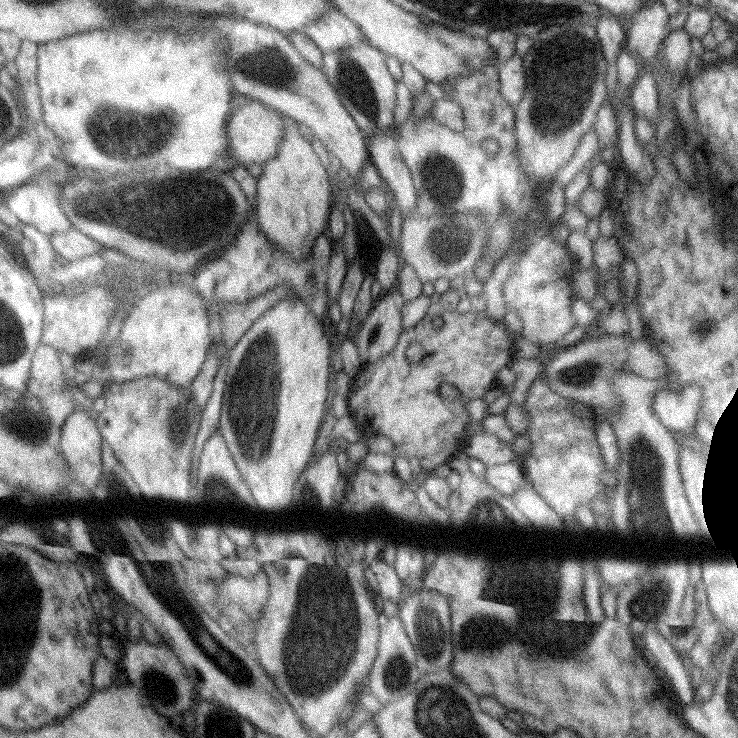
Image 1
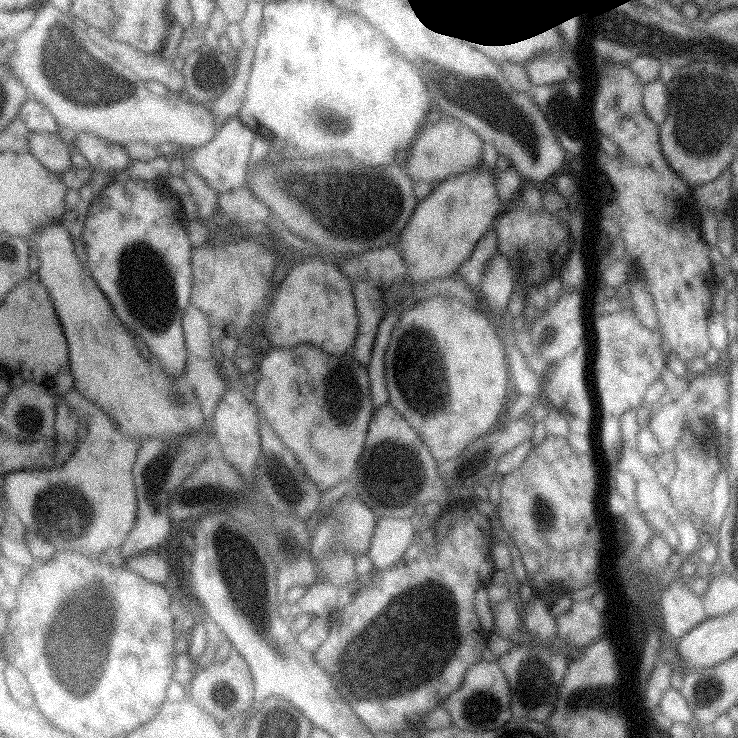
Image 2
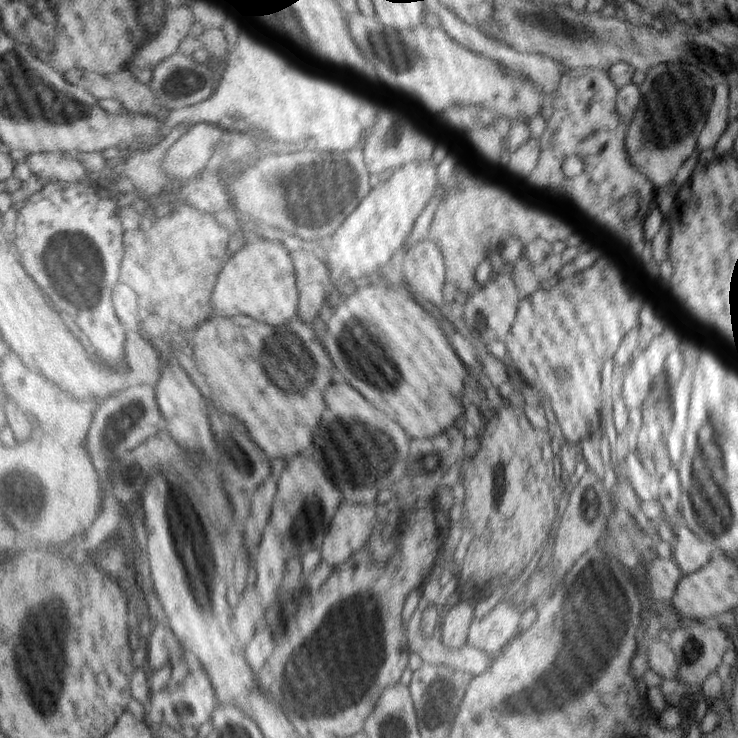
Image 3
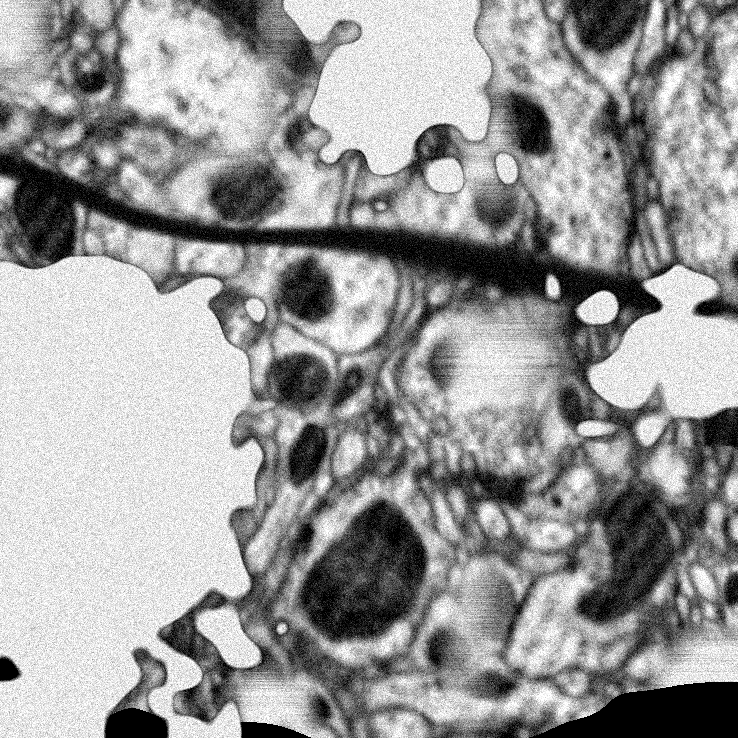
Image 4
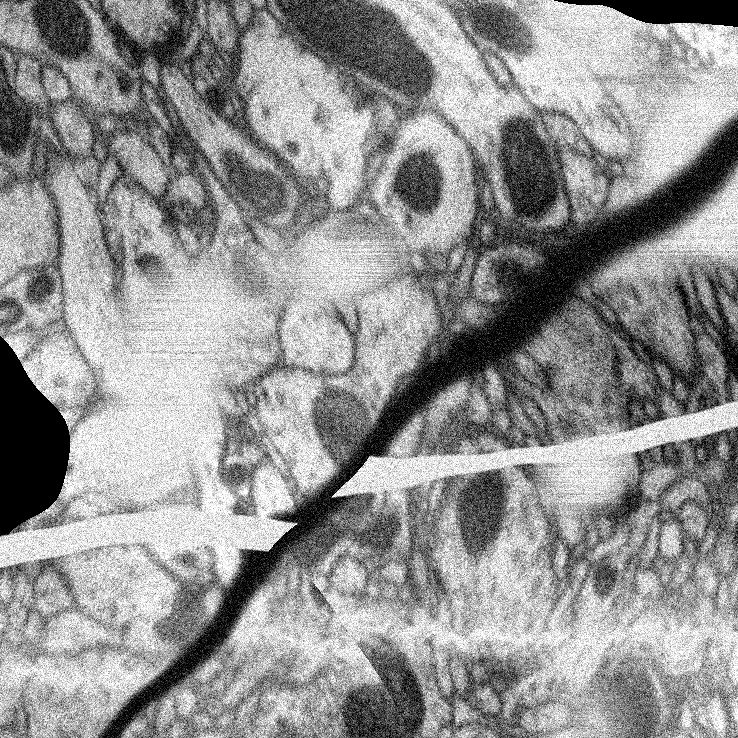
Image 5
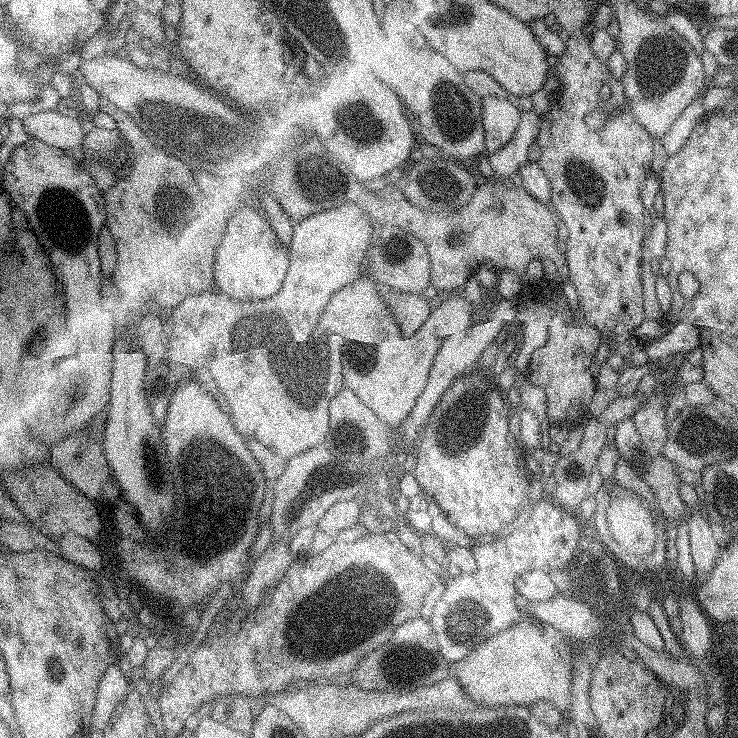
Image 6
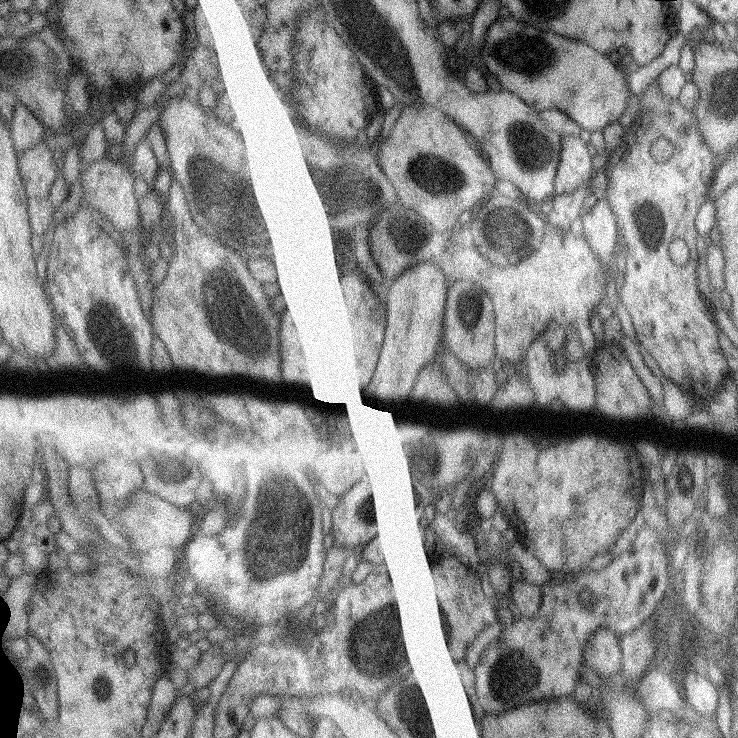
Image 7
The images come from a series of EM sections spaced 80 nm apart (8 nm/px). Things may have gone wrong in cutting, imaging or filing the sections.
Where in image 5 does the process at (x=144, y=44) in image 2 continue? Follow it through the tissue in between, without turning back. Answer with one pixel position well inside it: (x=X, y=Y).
(x=140, y=1)

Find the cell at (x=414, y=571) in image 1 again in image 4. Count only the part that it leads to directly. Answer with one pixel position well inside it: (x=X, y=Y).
(x=554, y=537)

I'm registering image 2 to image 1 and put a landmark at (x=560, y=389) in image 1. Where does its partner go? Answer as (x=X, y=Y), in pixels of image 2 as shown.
(x=700, y=406)

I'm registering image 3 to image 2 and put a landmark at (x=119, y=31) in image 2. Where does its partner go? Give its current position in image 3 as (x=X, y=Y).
(x=75, y=56)

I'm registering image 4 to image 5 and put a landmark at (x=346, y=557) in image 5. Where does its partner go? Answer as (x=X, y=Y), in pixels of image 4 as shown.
(x=344, y=443)

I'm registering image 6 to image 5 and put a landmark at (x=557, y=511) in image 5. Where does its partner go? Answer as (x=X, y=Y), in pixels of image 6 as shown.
(x=521, y=428)

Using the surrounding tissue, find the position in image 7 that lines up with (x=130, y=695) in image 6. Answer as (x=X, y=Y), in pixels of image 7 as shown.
(x=181, y=698)

